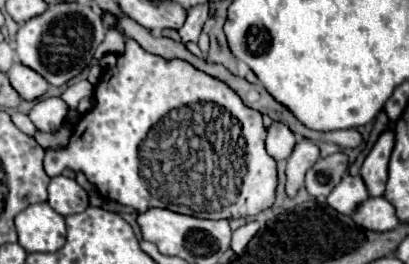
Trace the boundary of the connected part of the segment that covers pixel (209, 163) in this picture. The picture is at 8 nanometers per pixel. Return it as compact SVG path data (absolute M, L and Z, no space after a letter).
M126 40L126 50L124 54L120 54L116 66L110 72L104 72L100 82L94 86L94 106L86 114L82 114L82 118L74 126L70 142L62 148L46 150L44 170L50 178L62 174L64 168L70 168L74 172L84 172L86 178L98 188L102 198L130 206L136 212L146 212L148 208L168 208L172 212L180 212L180 214L188 214L196 218L230 220L230 218L240 218L240 216L254 216L266 210L268 206L272 206L274 202L274 192L278 184L276 160L266 152L264 142L266 142L266 128L262 124L262 114L258 114L258 110L250 110L242 102L242 98L238 98L238 94L230 90L230 86L226 86L224 82L218 82L218 78L210 78L208 74L202 74L202 70L194 70L194 66L190 66L188 62L182 62L178 58L174 58L174 62L166 62L164 58L158 58L158 54L150 54L144 48L140 48L140 44L136 44L134 40Z

